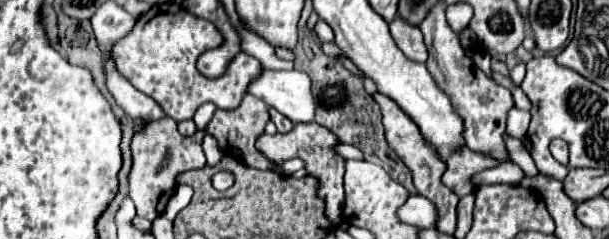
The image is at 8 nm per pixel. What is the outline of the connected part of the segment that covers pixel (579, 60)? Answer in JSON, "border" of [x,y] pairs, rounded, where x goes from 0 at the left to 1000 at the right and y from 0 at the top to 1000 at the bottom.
{"border":[[[939,172],[939,180],[936,180],[936,188],[913,238],[913,255],[916,255],[916,272],[933,280],[933,289],[943,289],[946,305],[952,305],[956,322],[962,322],[962,331],[972,339],[972,297],[962,289],[962,272],[959,272],[959,238],[952,230],[949,188],[946,188],[943,172]]]}

